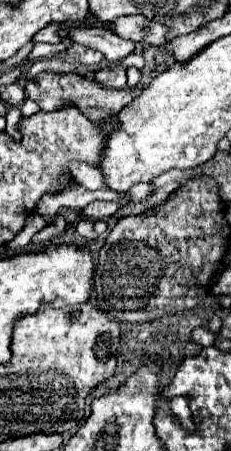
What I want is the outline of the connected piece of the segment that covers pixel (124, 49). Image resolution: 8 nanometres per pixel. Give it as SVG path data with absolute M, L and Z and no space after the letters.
M70 27L70 39L74 43L100 51L108 61L120 61L136 49L134 41L116 37L106 27Z

